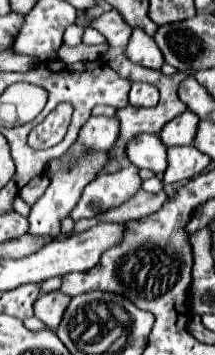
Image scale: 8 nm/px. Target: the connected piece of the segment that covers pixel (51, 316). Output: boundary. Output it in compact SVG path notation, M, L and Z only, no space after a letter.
M52 291L38 297L38 301L34 303L34 313L46 327L56 329L62 321L62 313L66 311L68 303L70 303L68 295L64 295L62 291Z

